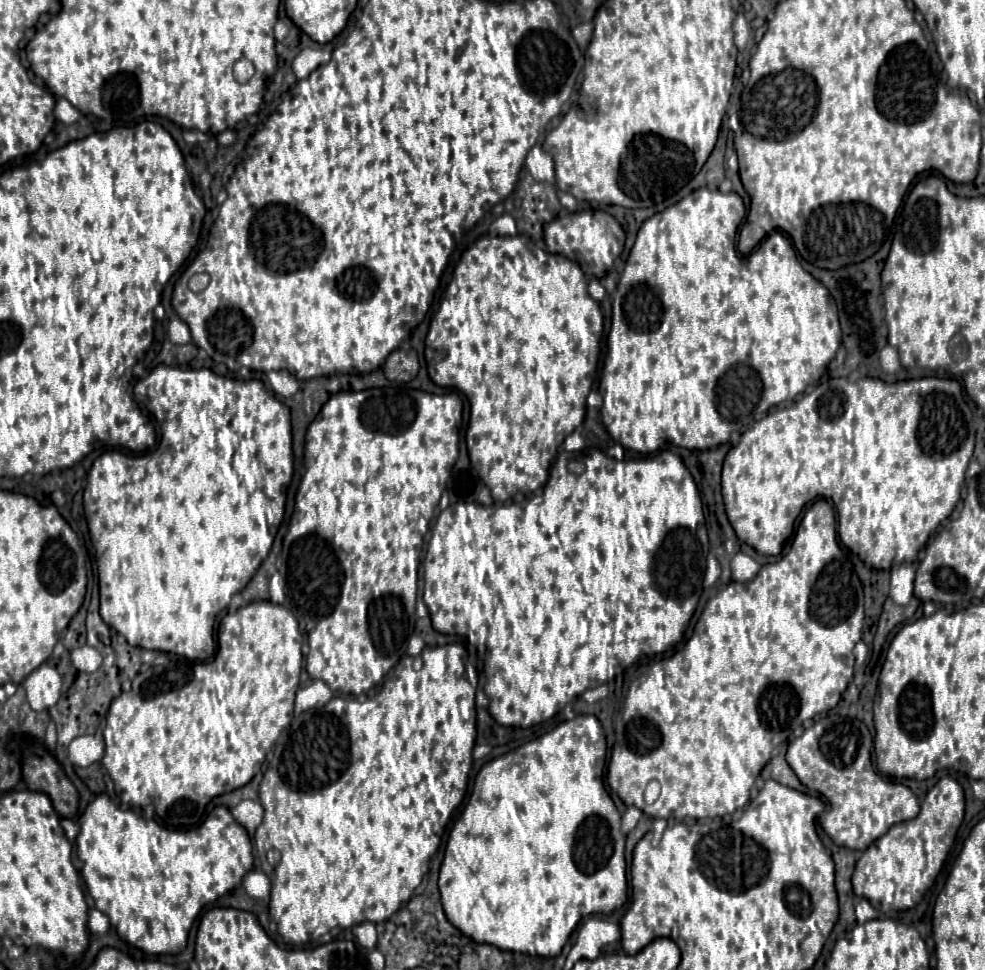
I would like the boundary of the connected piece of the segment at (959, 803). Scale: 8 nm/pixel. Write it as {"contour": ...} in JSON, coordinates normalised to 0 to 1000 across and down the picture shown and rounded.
{"contour":[[[955,801],[941,818],[935,838],[927,846],[907,851],[876,879],[866,900],[866,921],[870,925],[878,923],[878,927],[896,941],[927,937],[949,910],[969,870],[978,838],[980,824],[976,809],[965,801]]]}

